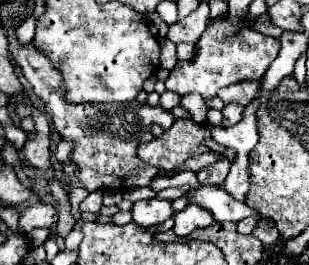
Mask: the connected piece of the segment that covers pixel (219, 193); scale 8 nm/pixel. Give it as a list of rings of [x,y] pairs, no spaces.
[[[200,186],[198,190],[190,190],[188,196],[190,204],[198,204],[210,210],[218,222],[240,222],[248,216],[258,216],[258,220],[264,220],[262,214],[234,200],[222,186]]]

